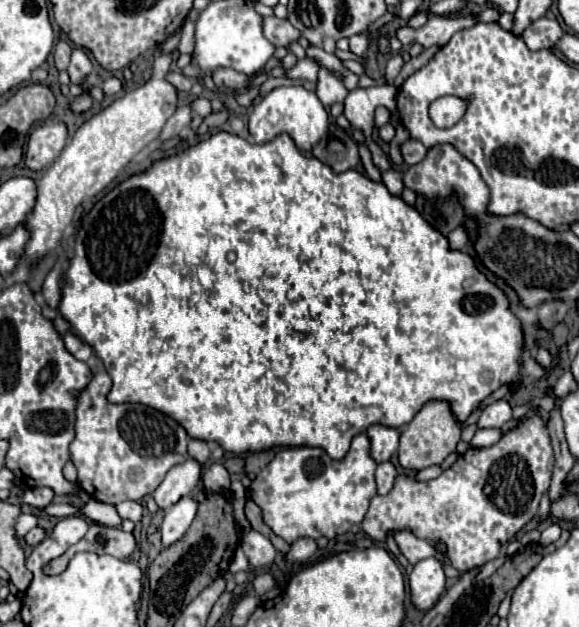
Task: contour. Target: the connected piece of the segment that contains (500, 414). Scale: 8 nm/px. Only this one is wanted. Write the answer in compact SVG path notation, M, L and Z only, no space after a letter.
M496 401L492 405L488 405L480 419L478 419L478 427L502 427L508 419L512 419L512 407L508 405L508 401Z

